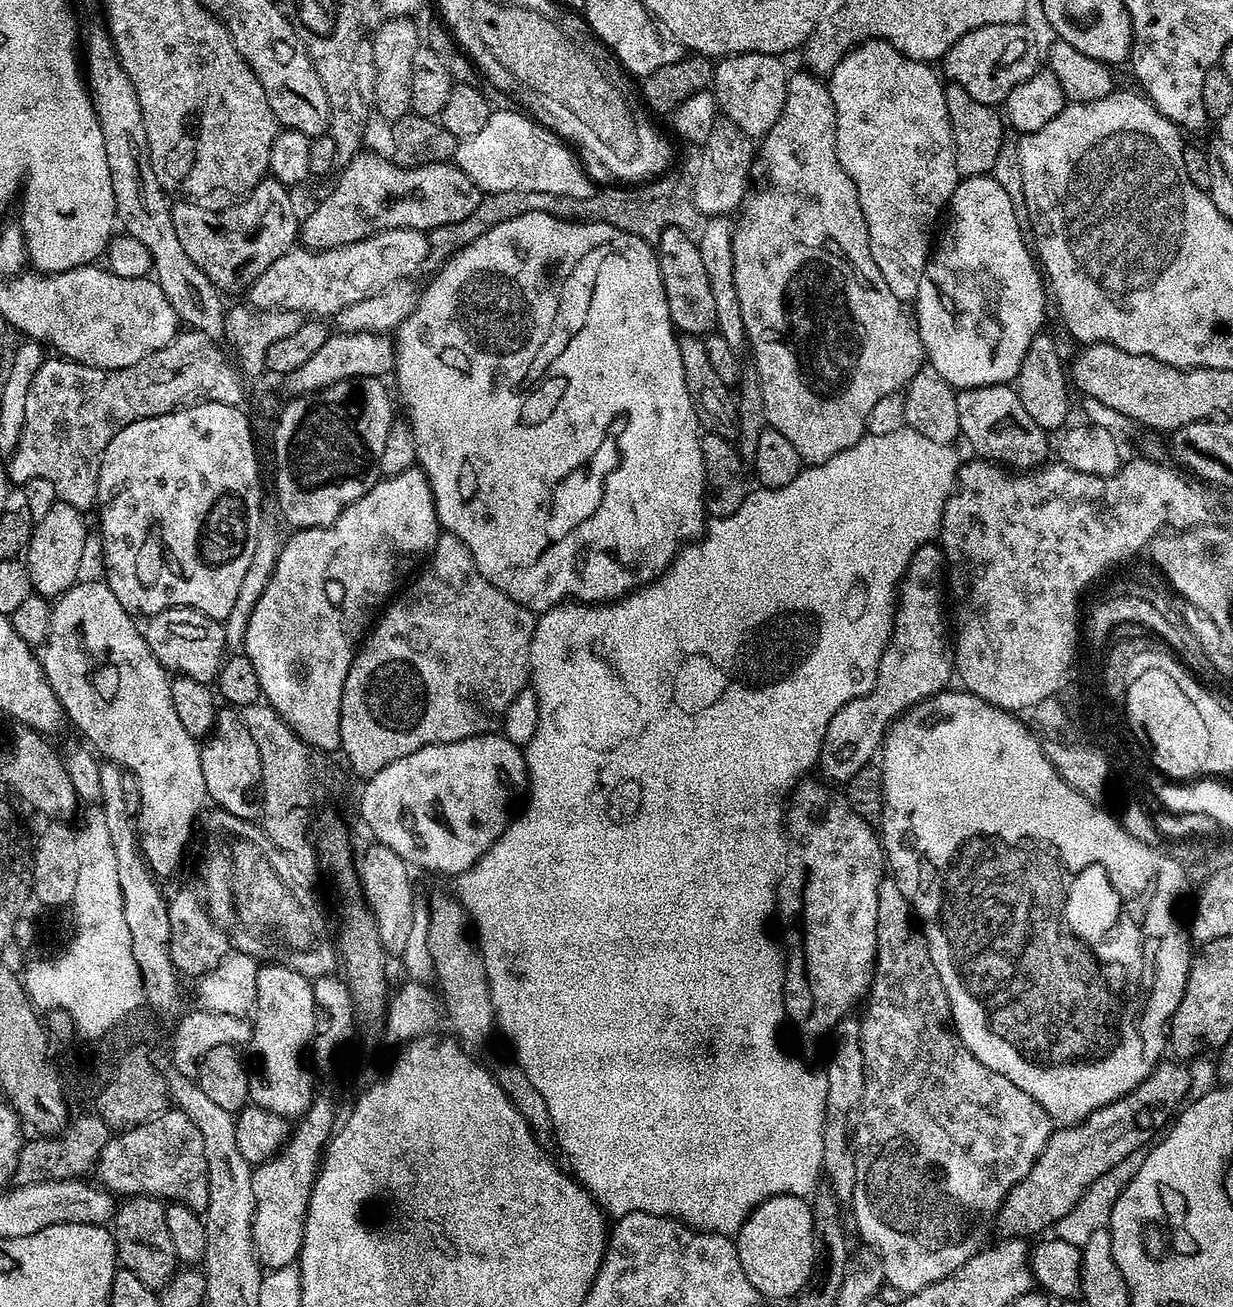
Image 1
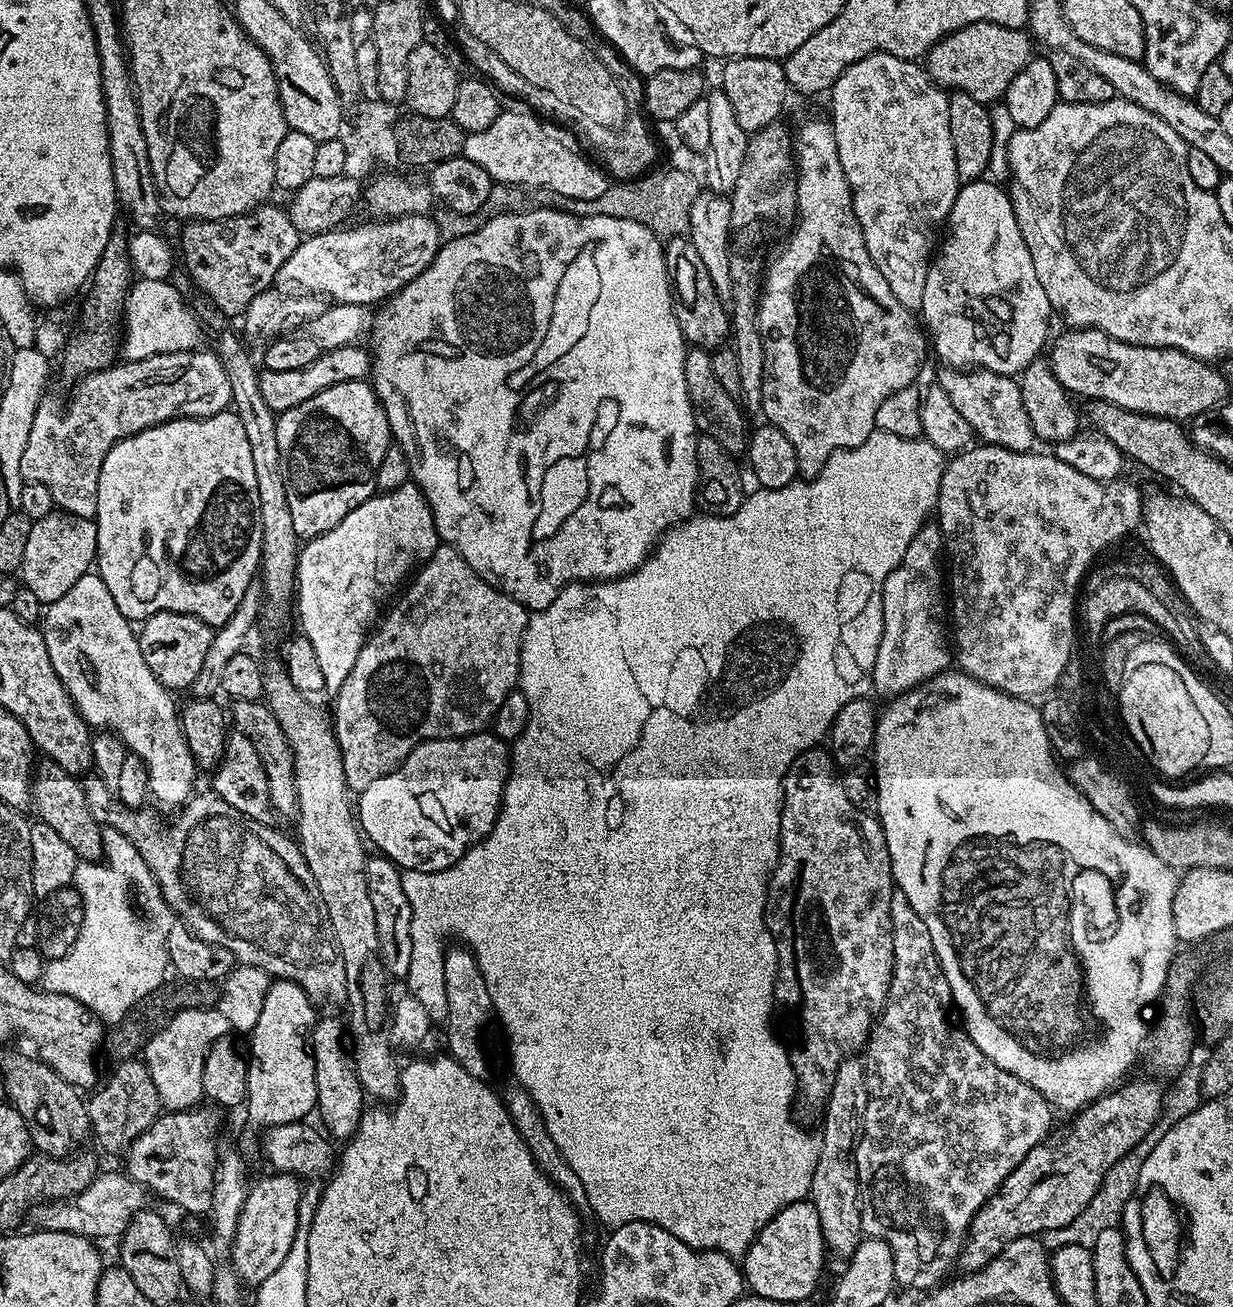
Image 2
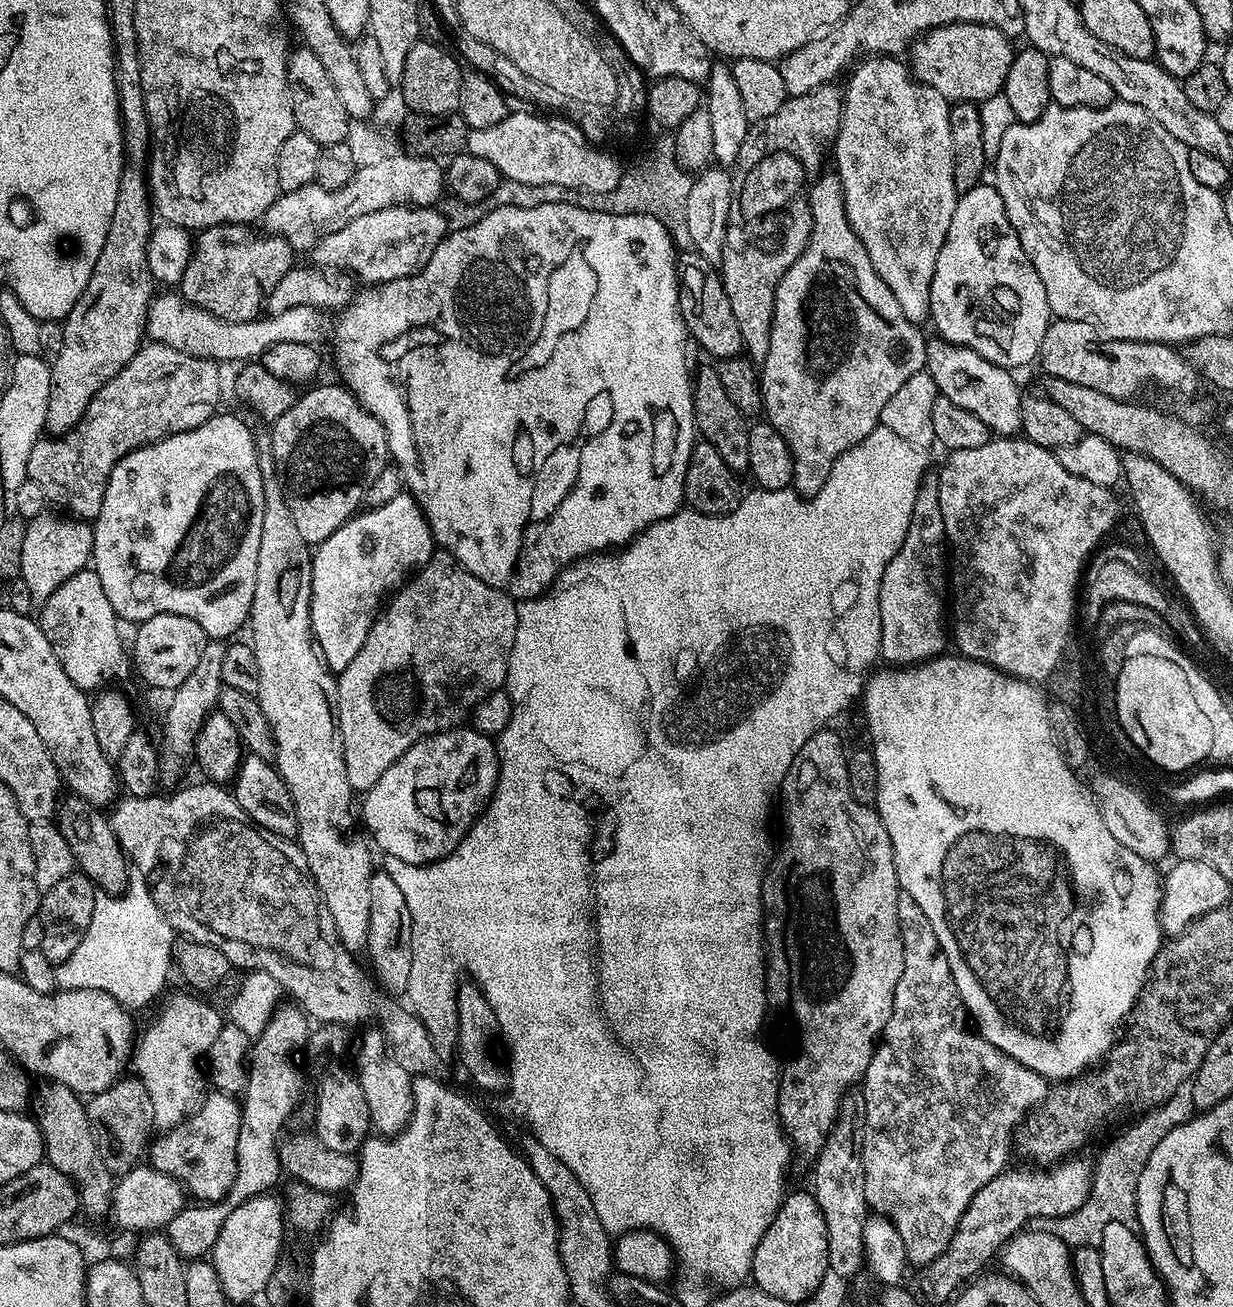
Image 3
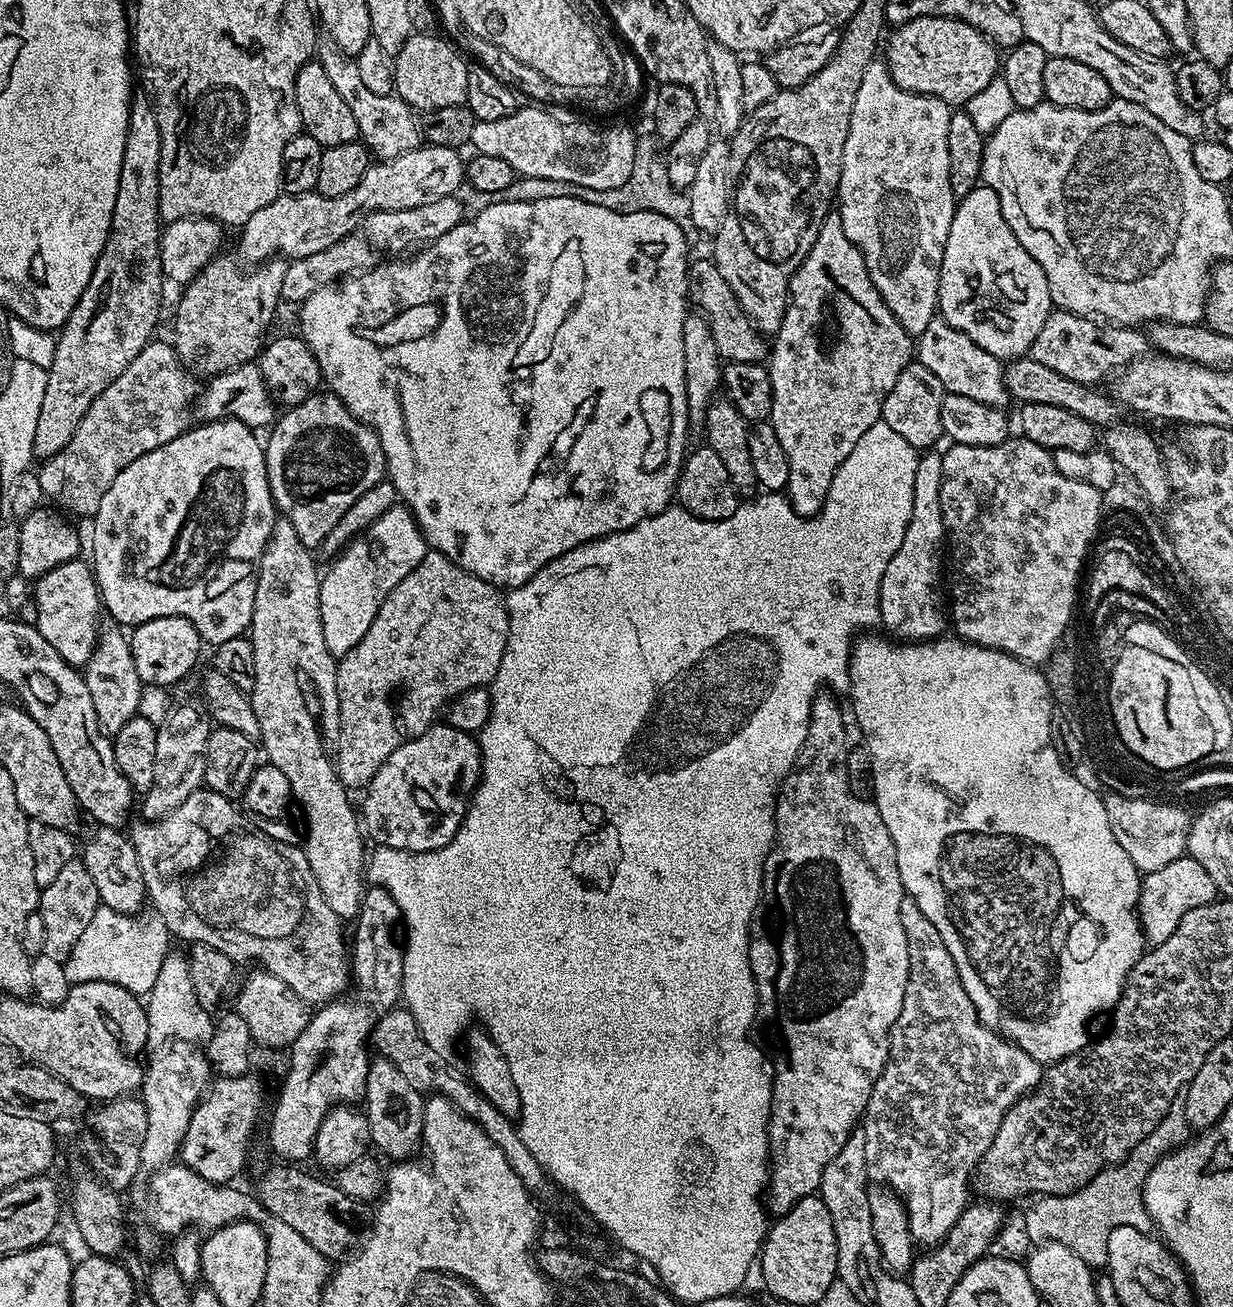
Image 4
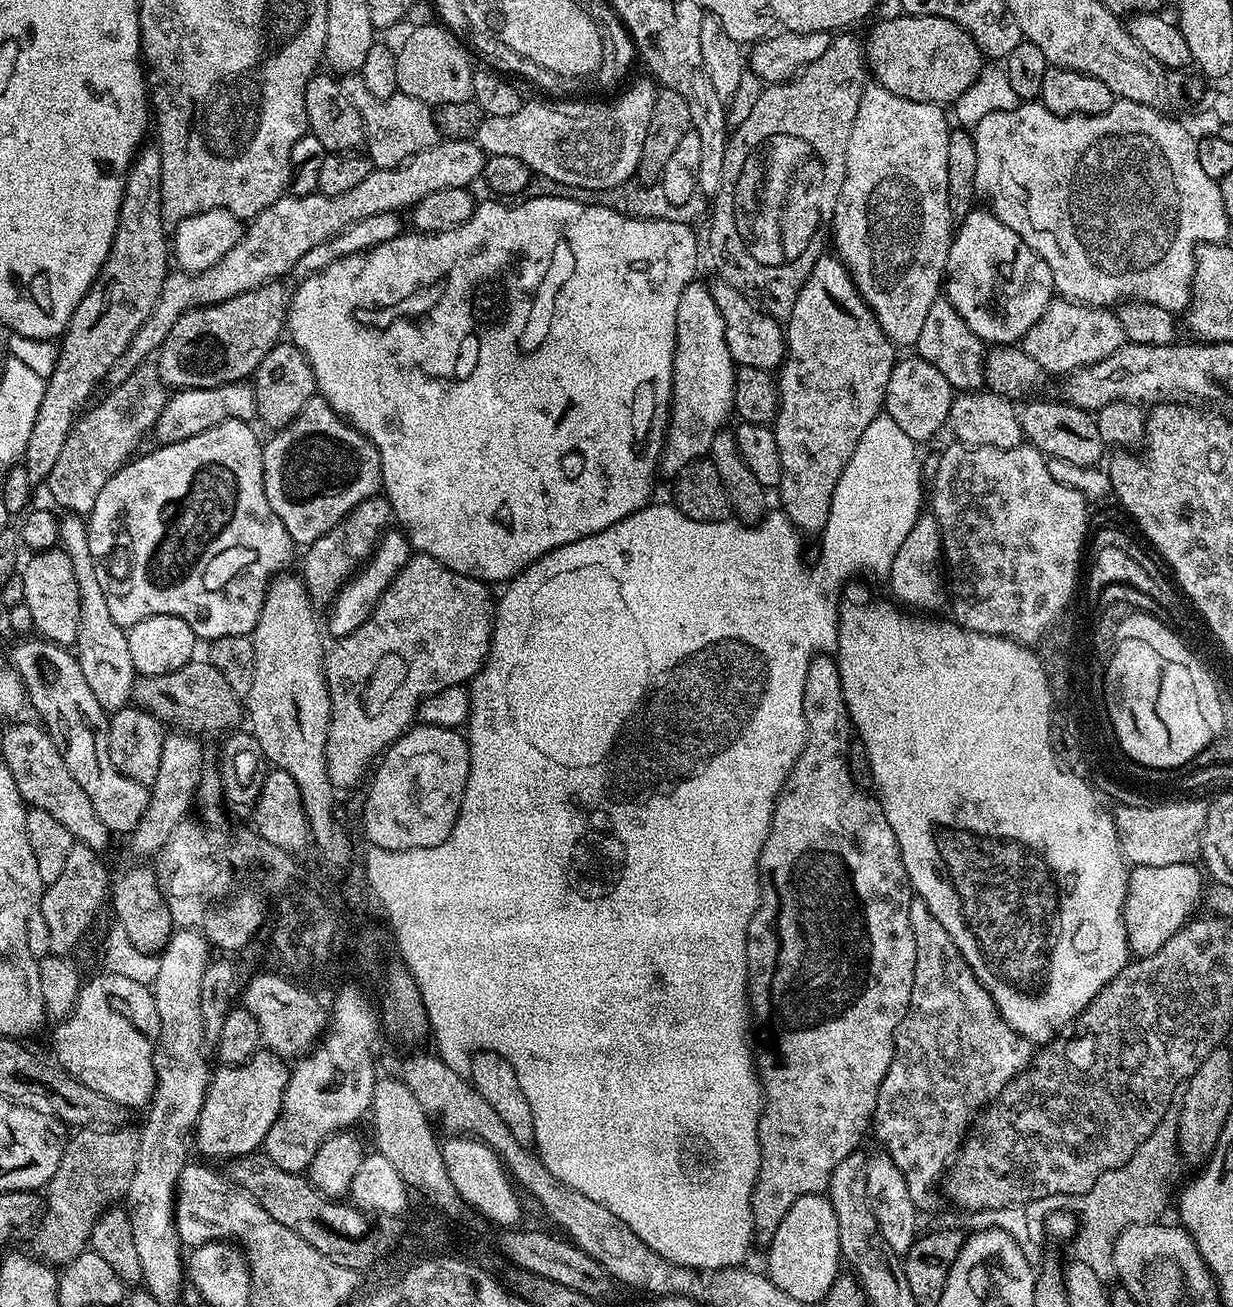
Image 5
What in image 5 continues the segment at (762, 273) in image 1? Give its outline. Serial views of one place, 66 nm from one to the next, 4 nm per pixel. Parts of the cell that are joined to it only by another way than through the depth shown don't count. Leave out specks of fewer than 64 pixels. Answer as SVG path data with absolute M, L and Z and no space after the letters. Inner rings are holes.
M835 254L820 256L814 262L802 290L798 290L792 312L786 317L784 362L778 369L780 408L776 412L774 431L778 450L782 454L779 507L790 518L797 532L823 532L830 518L838 478L842 478L846 462L850 462L862 434L866 434L866 426L881 415L886 382L890 382L890 370L894 370L898 359L896 352L897 345L885 334L868 303L860 297L847 266Z

